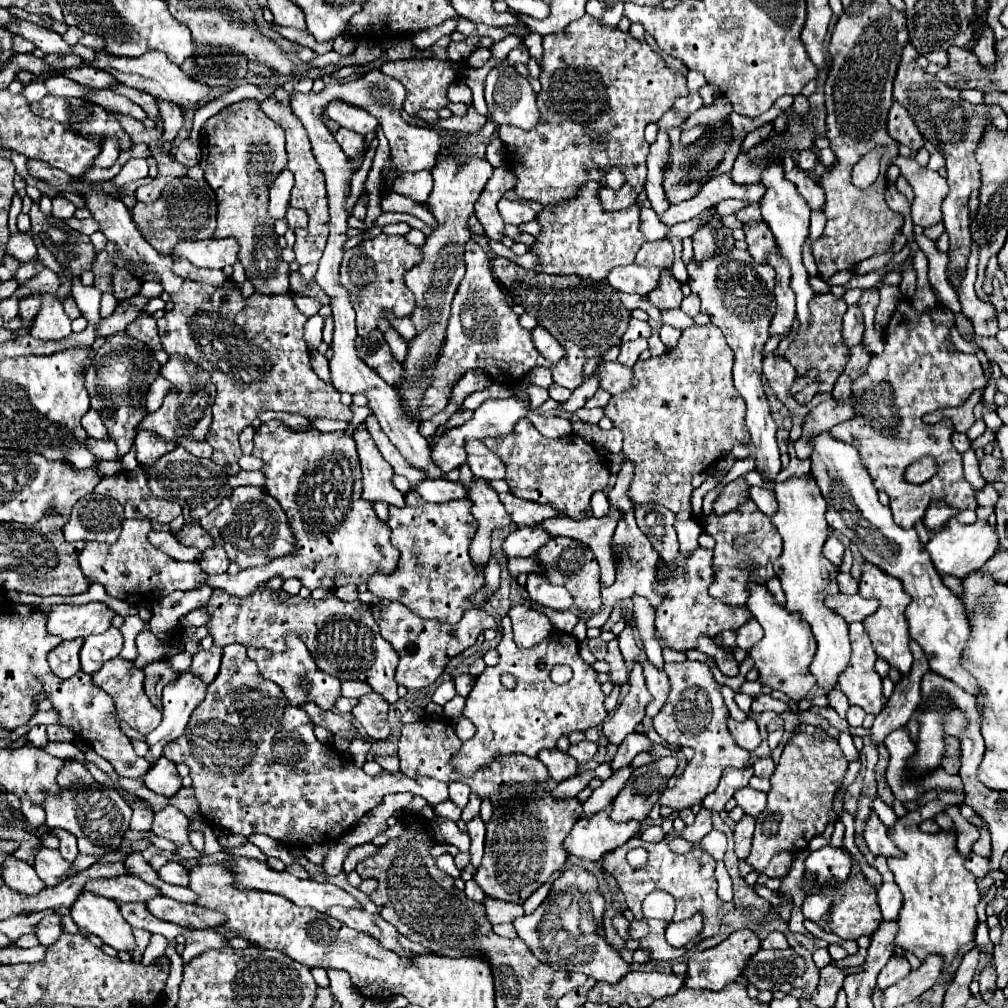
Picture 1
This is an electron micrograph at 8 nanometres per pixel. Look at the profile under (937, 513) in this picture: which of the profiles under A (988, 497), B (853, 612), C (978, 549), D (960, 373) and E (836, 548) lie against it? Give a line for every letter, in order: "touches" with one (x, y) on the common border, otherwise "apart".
A: apart
B: apart
C: touches (943, 526)
D: touches (943, 503)
E: apart

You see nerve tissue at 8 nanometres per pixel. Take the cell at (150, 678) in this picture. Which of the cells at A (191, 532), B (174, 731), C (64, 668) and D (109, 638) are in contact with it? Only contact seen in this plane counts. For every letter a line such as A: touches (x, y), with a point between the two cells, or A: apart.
A: apart
B: touches (164, 687)
C: apart
D: apart

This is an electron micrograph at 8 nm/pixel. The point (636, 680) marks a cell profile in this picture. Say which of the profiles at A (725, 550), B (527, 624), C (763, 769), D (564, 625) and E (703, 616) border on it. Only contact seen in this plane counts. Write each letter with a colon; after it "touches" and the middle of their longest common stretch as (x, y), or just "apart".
A: apart
B: apart
C: apart
D: apart
E: apart

